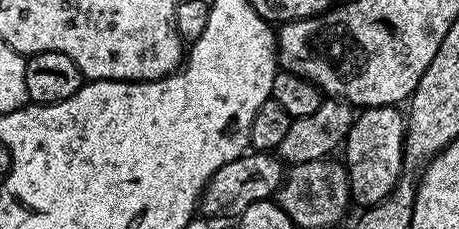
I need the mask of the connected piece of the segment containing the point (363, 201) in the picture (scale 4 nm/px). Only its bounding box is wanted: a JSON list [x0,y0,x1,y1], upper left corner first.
[342,106,405,208]

